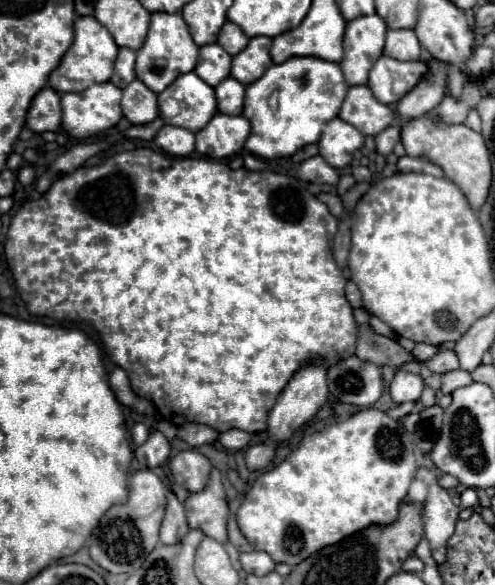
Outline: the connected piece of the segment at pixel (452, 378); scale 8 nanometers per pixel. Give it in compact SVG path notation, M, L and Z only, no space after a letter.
M455 369L455 371L445 373L443 379L441 379L441 383L443 383L443 385L441 385L441 391L443 391L443 393L453 393L455 389L473 383L473 379L471 379L471 375L469 375L467 371L463 371L463 369Z

